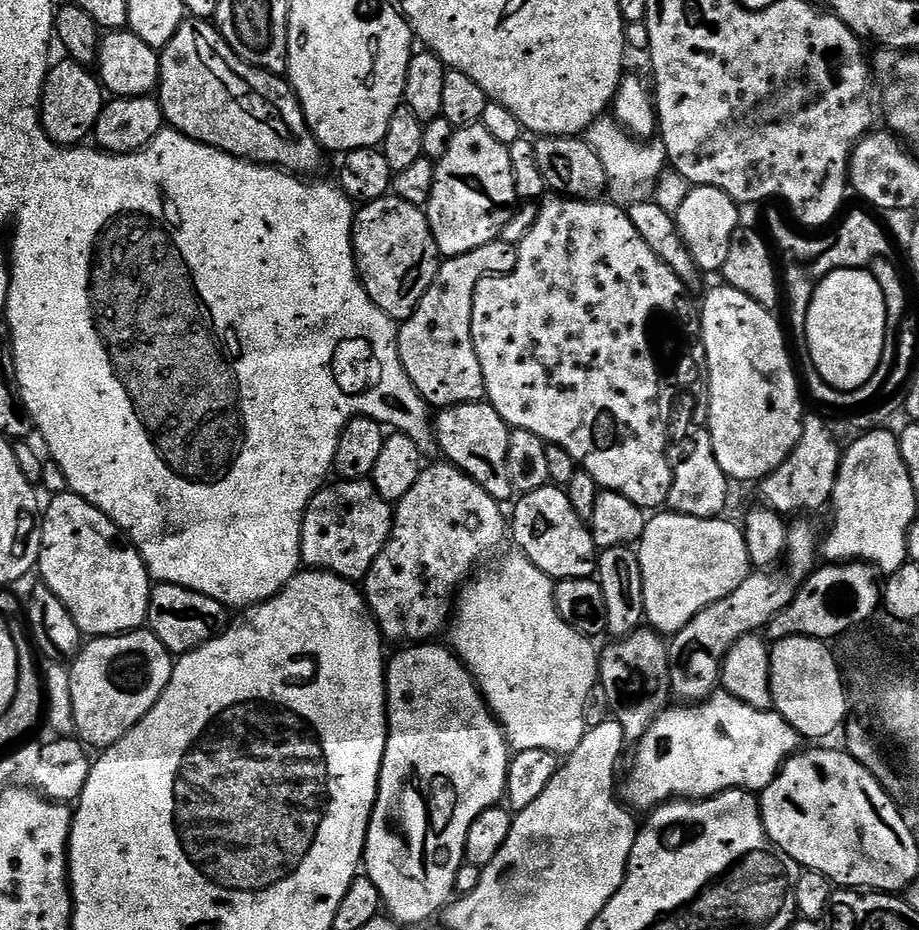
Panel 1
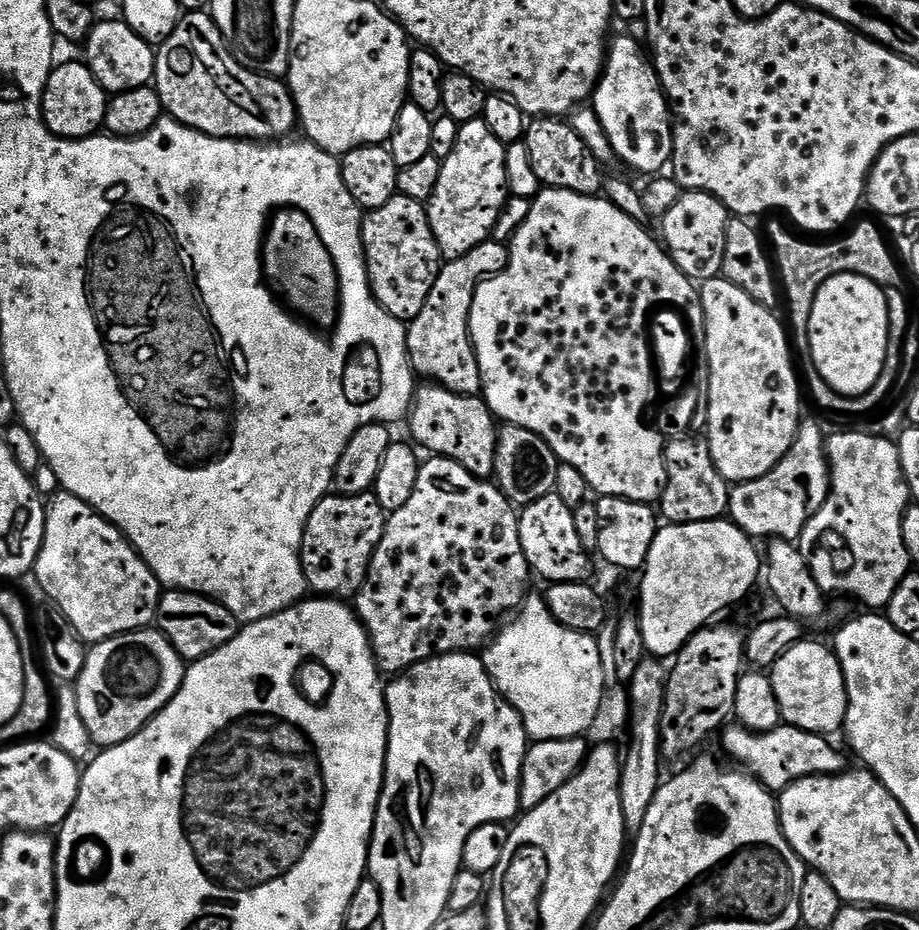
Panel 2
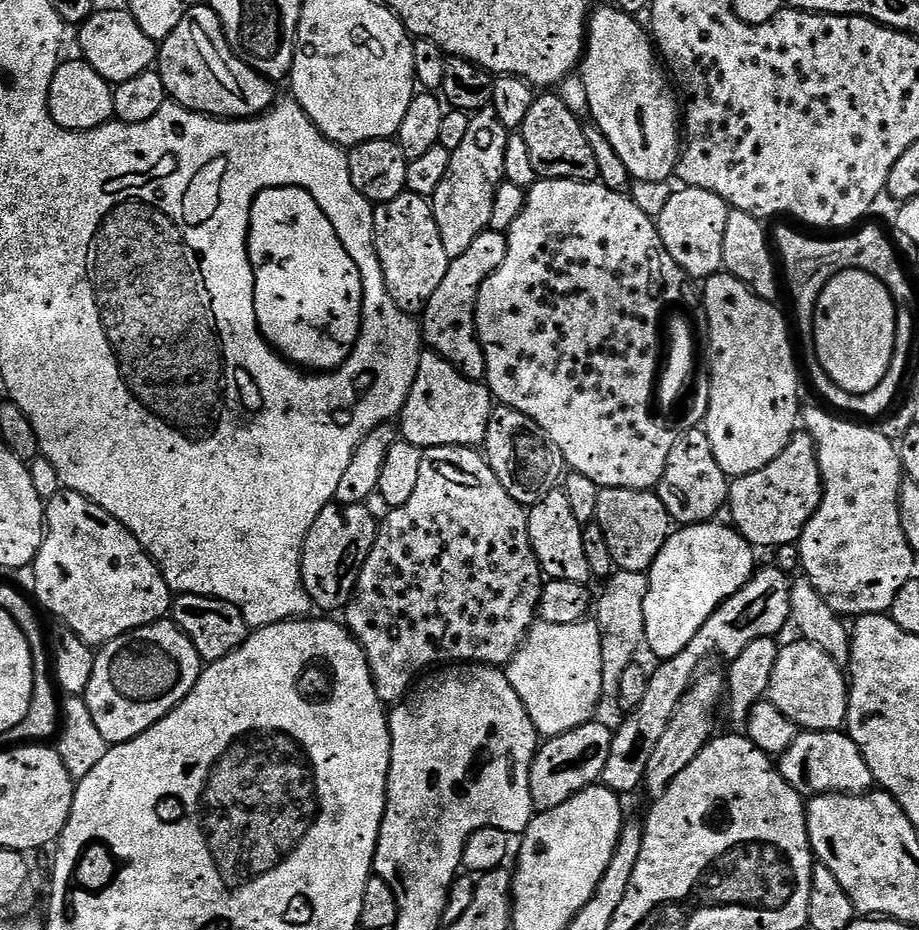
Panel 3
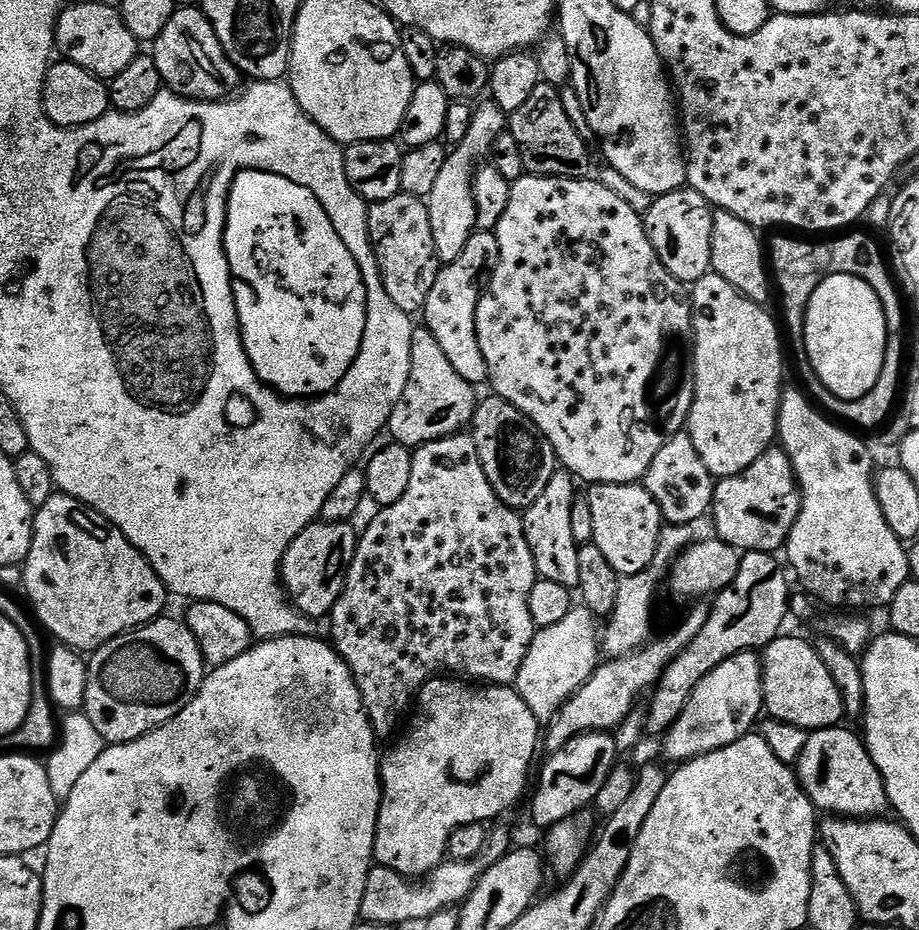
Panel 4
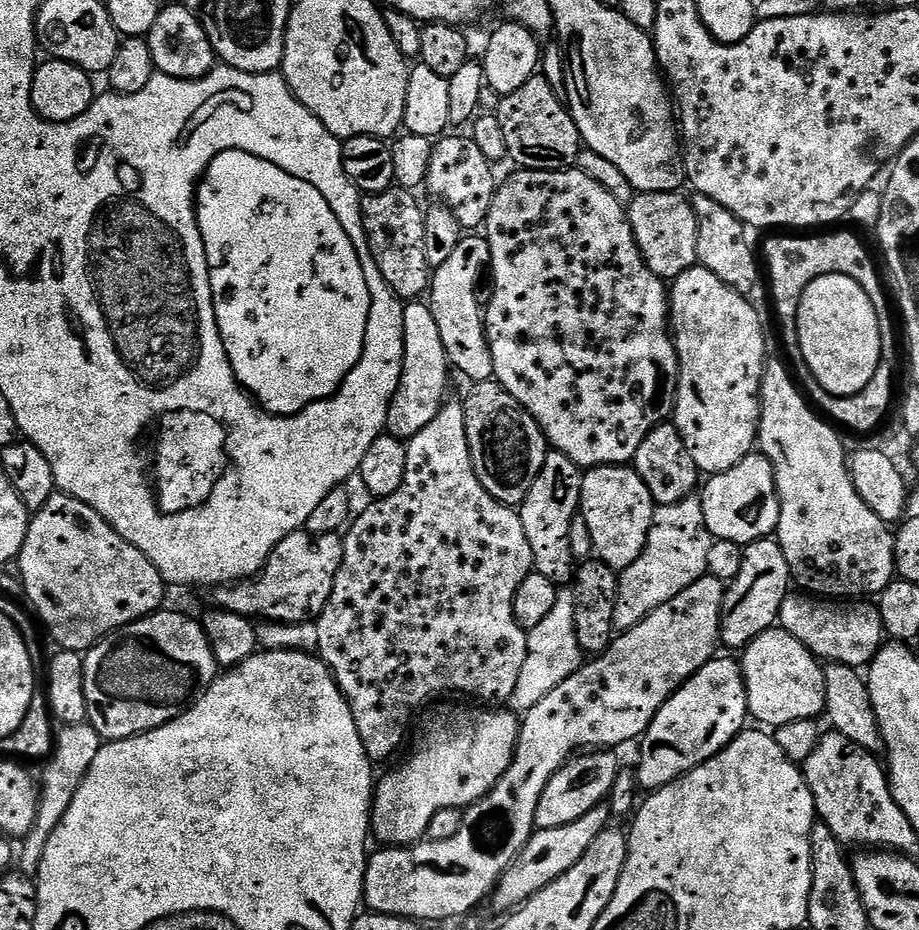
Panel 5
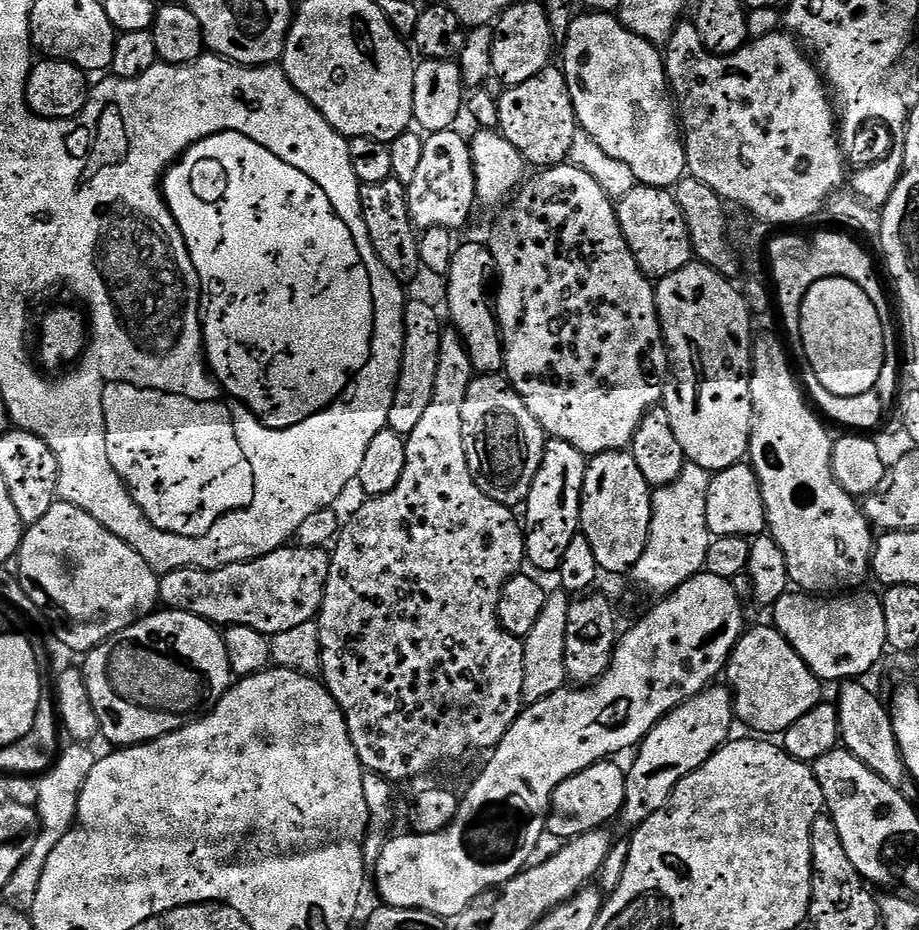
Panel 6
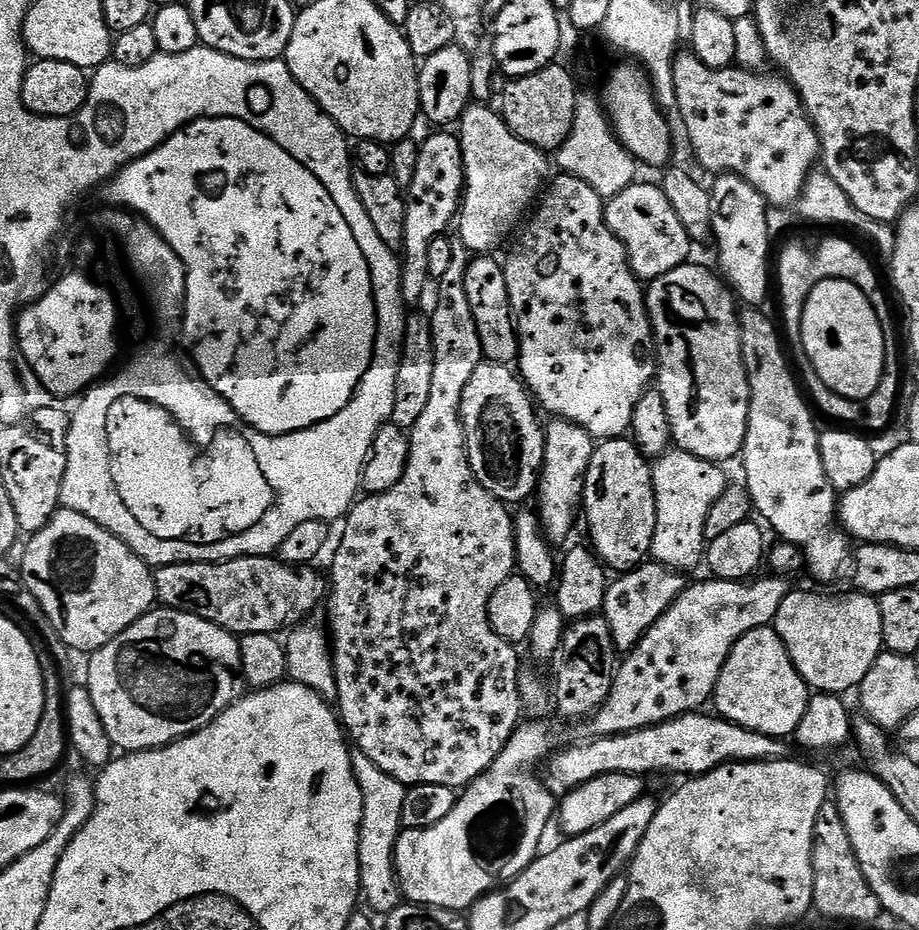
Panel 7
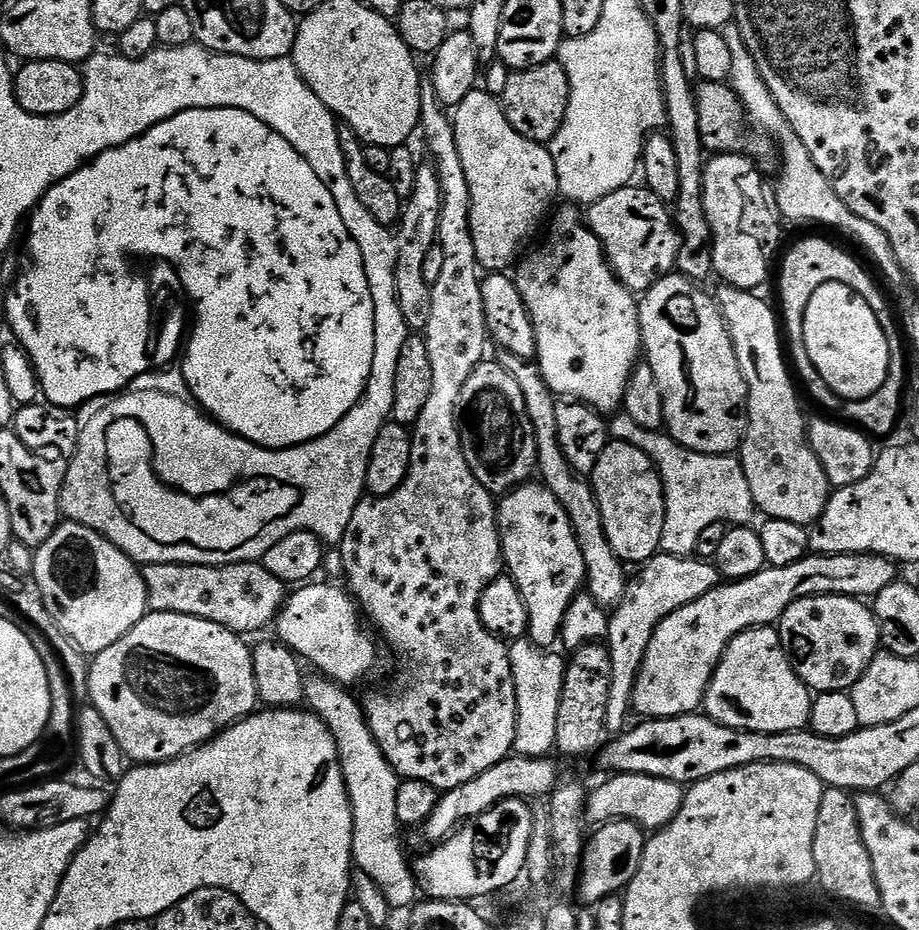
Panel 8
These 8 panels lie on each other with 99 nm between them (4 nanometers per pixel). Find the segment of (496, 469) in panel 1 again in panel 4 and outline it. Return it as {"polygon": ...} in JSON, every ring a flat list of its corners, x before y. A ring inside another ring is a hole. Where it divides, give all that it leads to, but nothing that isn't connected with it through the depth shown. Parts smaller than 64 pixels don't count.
{"polygon":[[427,326,413,327,410,378,404,396,397,402,392,417,388,419,387,431,392,432,393,441,403,444,409,450,415,450,422,444,430,443,431,440,445,440,448,436,457,435,472,423,472,416,476,413,478,403,476,392,477,389,473,384,466,382,466,378,462,378,462,374,458,374,458,370,454,370,454,366,450,366,450,358,446,358,442,346,438,346,438,338,434,338,430,329]]}

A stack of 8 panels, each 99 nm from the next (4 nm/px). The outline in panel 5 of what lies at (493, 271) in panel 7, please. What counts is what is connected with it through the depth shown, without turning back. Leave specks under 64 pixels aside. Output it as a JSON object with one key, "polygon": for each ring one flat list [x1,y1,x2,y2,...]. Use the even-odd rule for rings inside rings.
{"polygon":[[476,234,465,235,454,254,435,269,430,285,430,307,442,334,442,346,446,346,448,363,471,382,488,382,496,375,484,329,485,309,476,301,476,283,483,272,485,275,489,271,491,263,492,251,488,249,487,239,479,240]]}

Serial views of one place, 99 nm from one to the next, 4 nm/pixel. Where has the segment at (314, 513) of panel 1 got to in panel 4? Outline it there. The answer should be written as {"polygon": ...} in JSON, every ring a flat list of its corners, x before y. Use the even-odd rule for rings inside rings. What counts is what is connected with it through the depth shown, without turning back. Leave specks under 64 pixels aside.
{"polygon":[[313,522,284,551,282,584,296,608,306,616,324,618,344,593,344,583,356,556,358,532,348,522],[322,523,322,524,320,524],[324,616,324,617,320,617]]}

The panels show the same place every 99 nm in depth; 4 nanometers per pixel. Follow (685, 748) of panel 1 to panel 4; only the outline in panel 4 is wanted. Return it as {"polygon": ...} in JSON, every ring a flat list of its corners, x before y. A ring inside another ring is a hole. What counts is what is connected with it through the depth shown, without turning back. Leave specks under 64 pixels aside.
{"polygon":[[845,726,818,728,809,735,798,761,798,779,817,809,840,818,880,818,889,811,886,786,859,735]]}

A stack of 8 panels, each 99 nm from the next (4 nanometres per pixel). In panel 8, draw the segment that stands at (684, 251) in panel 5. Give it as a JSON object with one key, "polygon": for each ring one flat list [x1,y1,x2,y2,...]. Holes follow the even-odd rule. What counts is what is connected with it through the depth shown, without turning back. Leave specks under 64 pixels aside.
{"polygon":[[629,186,606,194,586,212,586,223,600,240,608,265,634,294,643,294,664,276,673,275,680,249,680,234,673,213,647,187]]}

